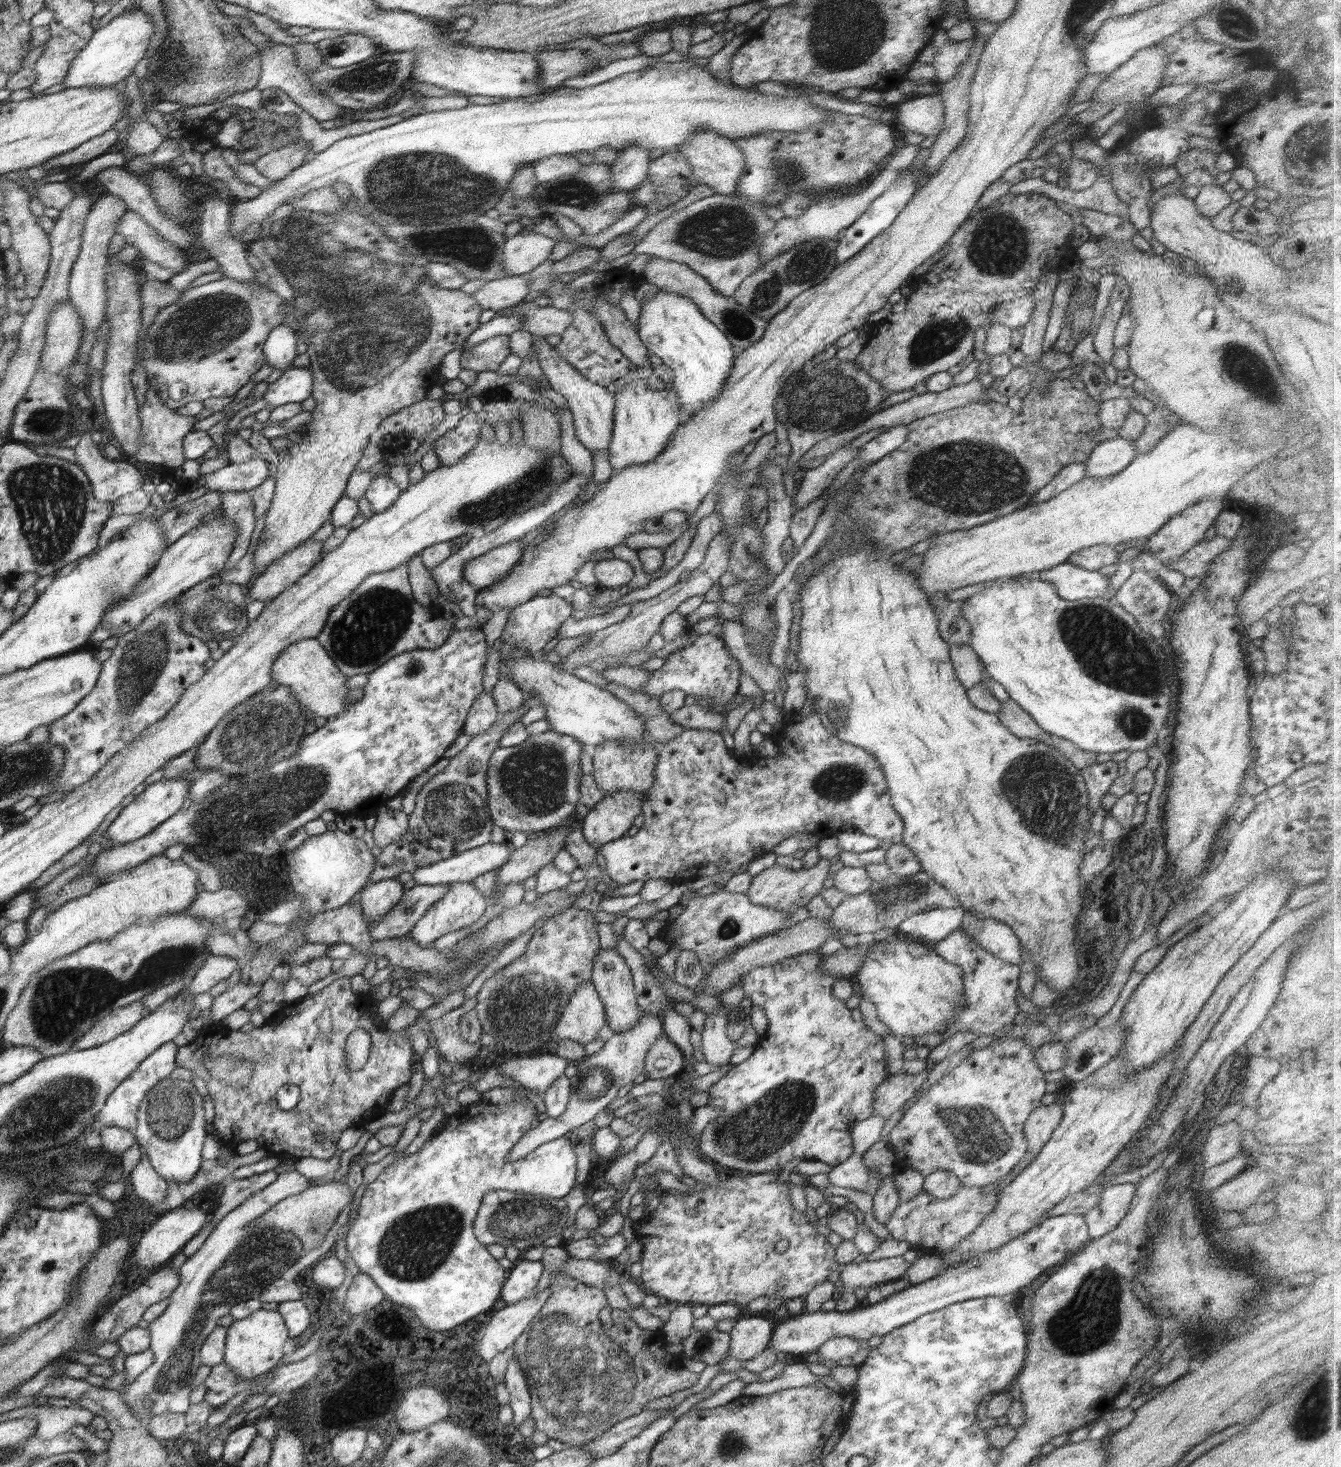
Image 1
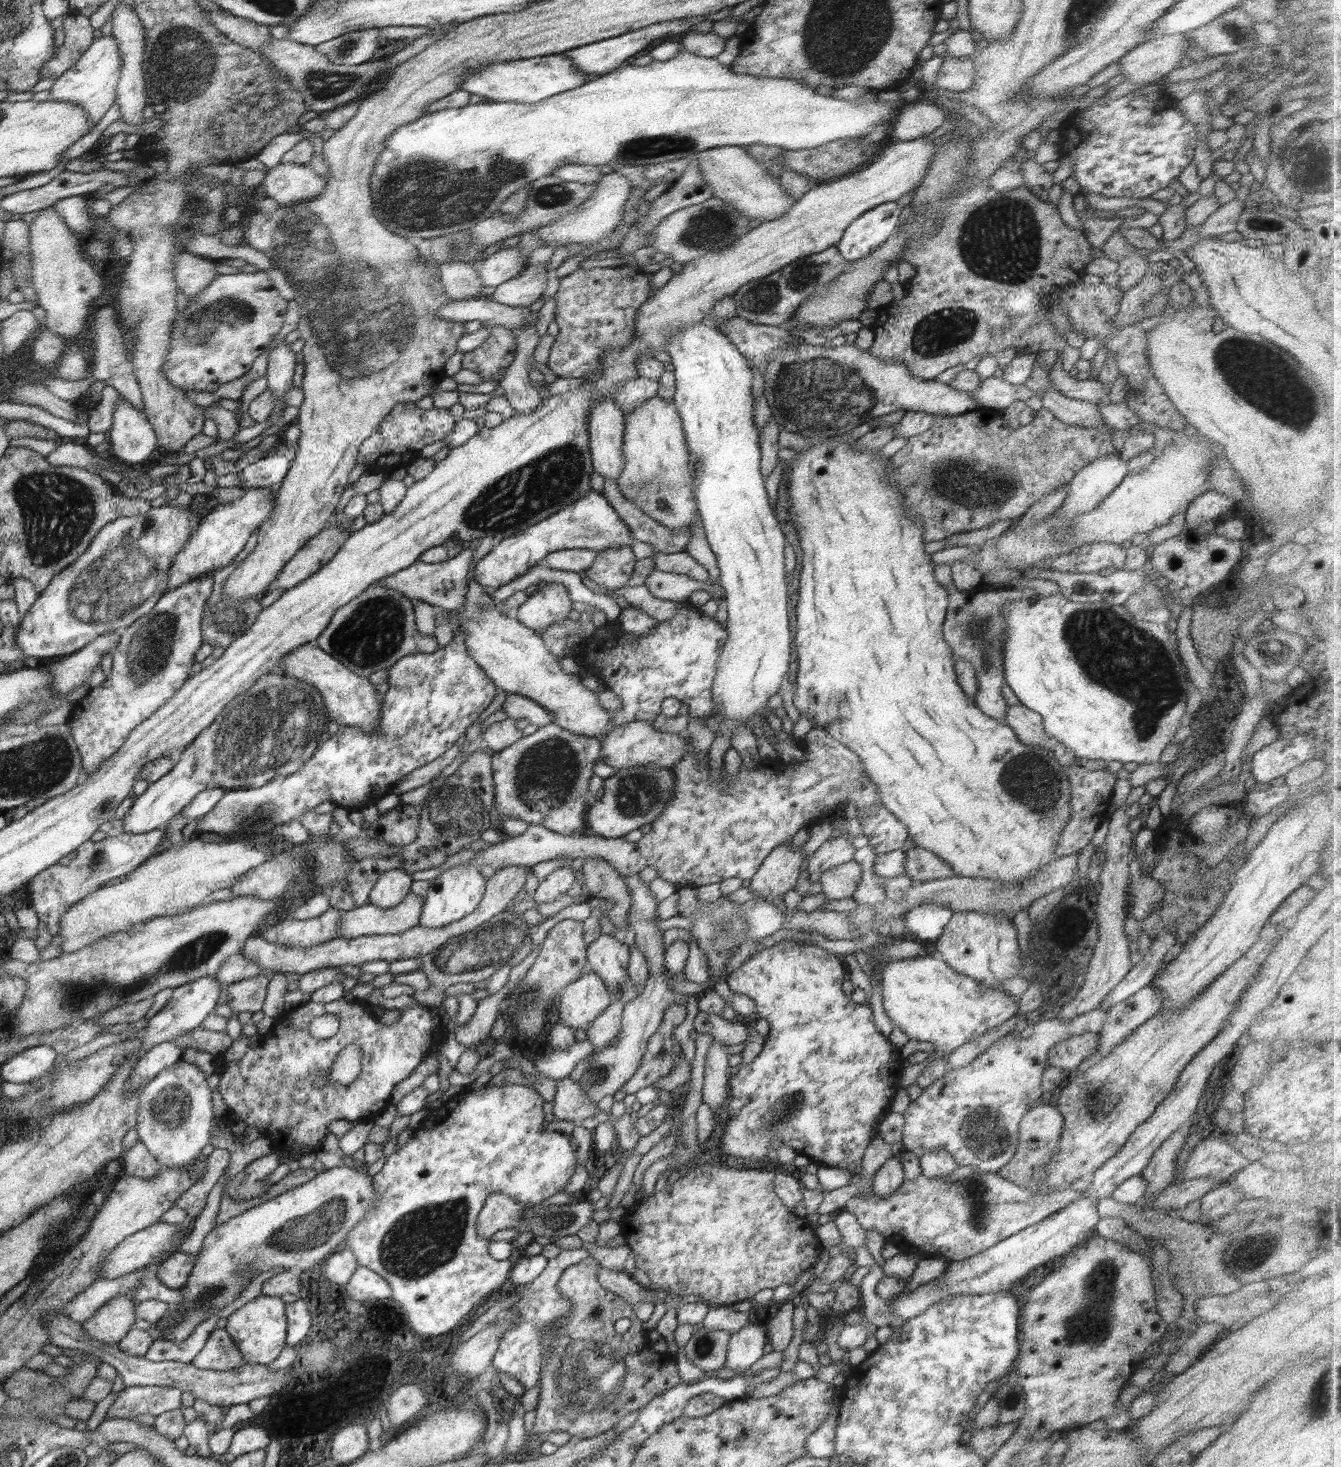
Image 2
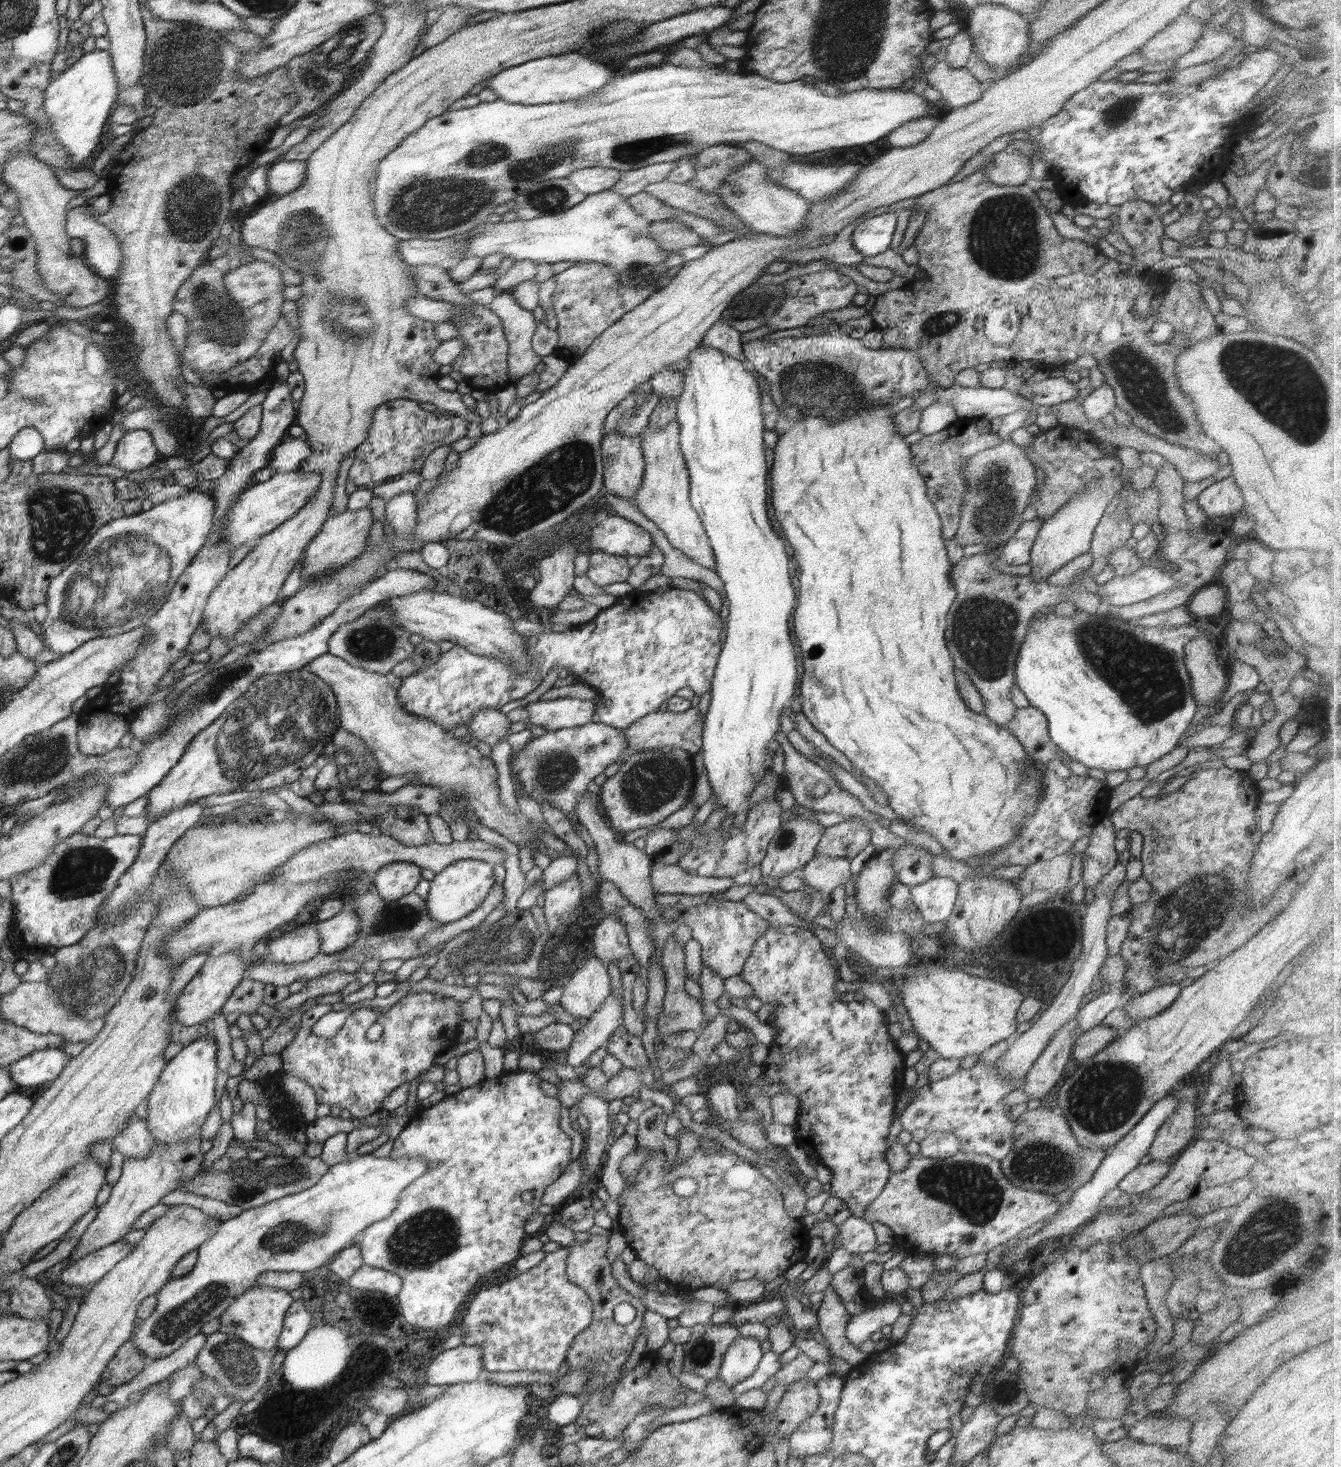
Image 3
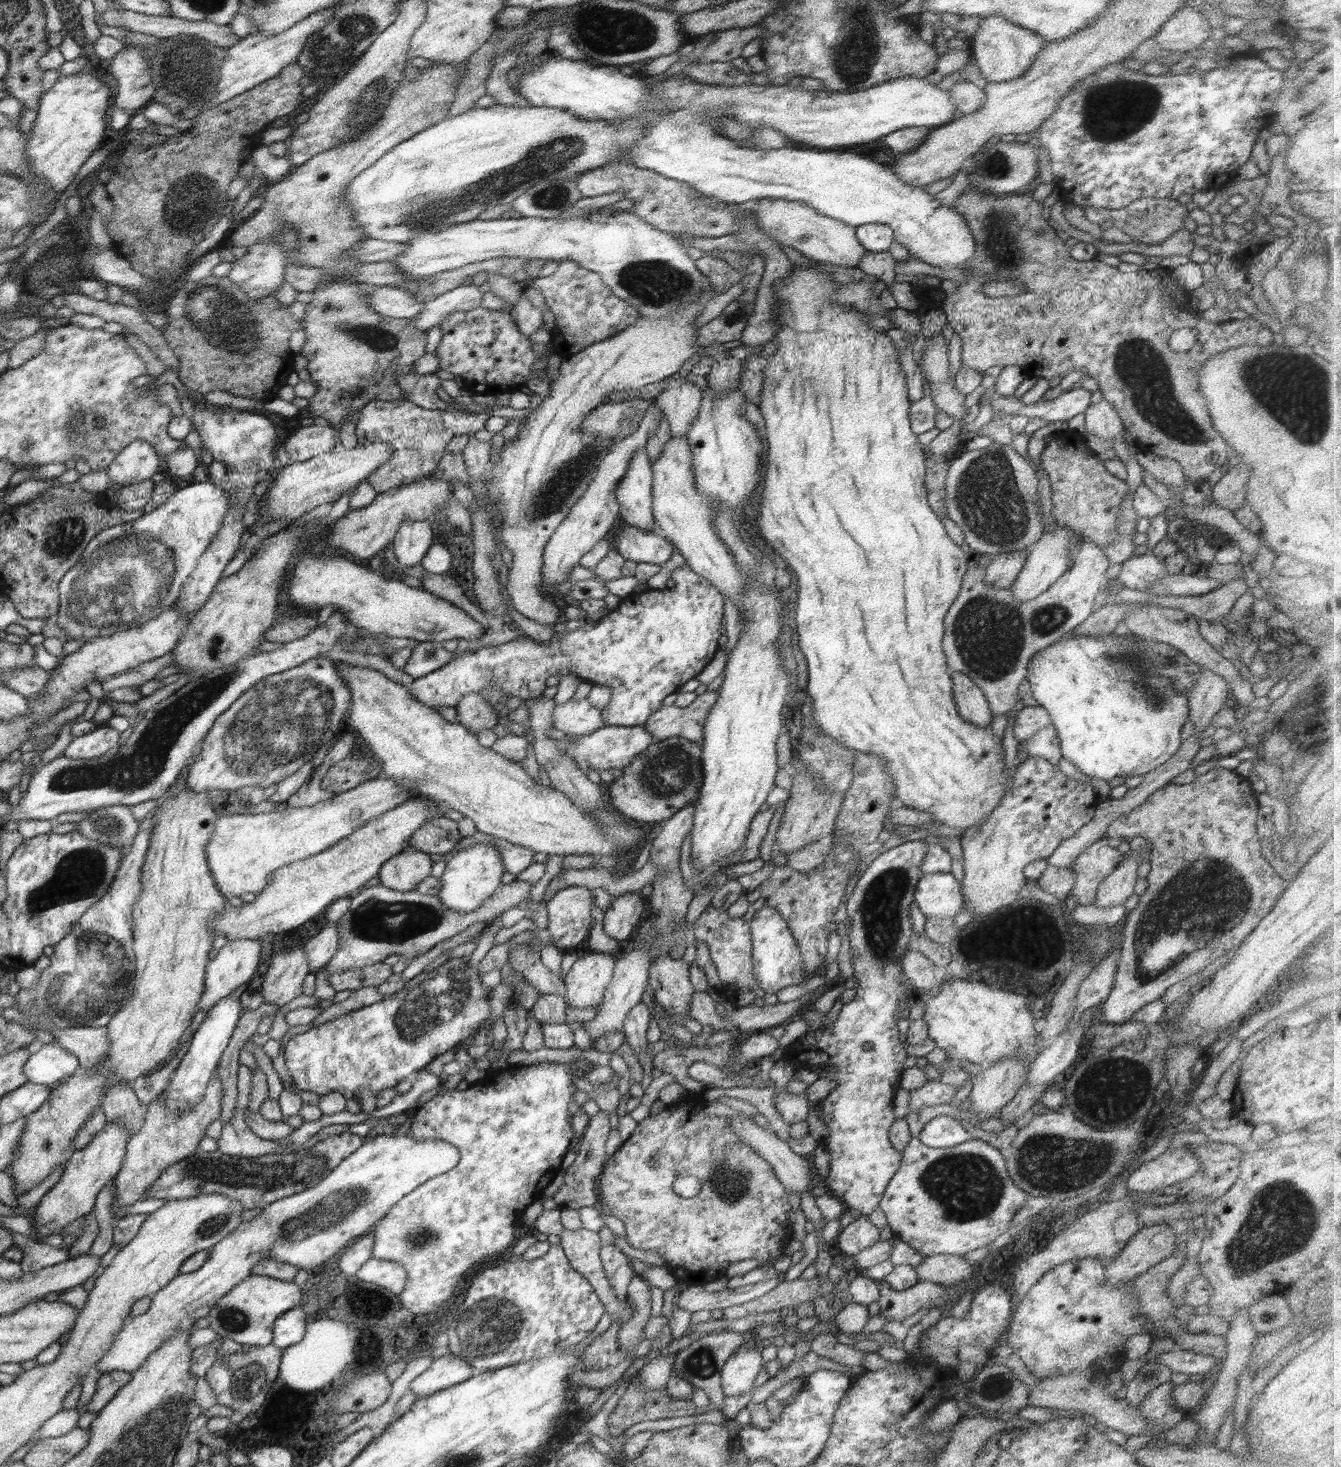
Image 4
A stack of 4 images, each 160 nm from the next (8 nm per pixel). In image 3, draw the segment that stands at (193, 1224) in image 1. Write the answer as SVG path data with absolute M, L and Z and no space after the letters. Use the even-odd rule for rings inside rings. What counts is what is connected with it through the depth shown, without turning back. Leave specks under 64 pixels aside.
M118 1241L96 1250L72 1265L67 1265L60 1273L60 1282L86 1289L96 1285L110 1270L125 1260L131 1250L133 1250L133 1245L125 1241Z

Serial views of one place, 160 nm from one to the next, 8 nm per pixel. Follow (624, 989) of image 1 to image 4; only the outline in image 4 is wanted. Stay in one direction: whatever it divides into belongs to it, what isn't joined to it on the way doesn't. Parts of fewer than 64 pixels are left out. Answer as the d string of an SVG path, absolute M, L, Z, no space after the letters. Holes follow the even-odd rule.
M628 892L622 896L611 898L608 909L603 912L603 929L610 938L617 942L627 940L634 934L638 923L648 917L648 903L638 892Z

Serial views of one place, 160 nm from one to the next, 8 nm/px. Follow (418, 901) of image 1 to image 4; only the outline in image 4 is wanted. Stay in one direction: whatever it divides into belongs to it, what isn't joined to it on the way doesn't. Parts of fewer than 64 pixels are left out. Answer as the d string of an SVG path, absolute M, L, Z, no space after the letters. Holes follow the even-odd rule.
M331 924L323 926L318 934L311 937L303 949L309 958L310 973L318 970L331 961L339 947L339 926Z

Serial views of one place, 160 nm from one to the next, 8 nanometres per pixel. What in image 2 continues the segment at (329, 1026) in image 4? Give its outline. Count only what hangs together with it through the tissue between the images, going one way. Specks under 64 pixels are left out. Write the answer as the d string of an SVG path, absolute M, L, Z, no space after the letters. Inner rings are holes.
M344 997L326 1003L308 1001L305 1005L282 1012L276 1017L271 1031L263 1036L260 1045L256 1048L248 1048L238 1064L223 1066L220 1070L216 1066L216 1074L220 1076L217 1092L222 1095L222 1100L228 1107L228 1120L238 1118L247 1126L255 1126L270 1139L274 1152L279 1153L288 1152L297 1146L307 1146L307 1148L316 1151L324 1142L329 1132L329 1124L332 1121L348 1120L354 1122L354 1120L364 1120L364 1118L367 1120L375 1119L382 1108L388 1107L394 1086L398 1082L402 1082L404 1078L407 1079L408 1076L411 1076L414 1068L424 1060L426 1052L434 1044L434 1036L440 1044L442 1038L450 1030L450 1028L436 1030L428 1006L419 1004L401 1011L400 1019L392 1026L382 1024L373 1013L372 1008L364 1001L346 1000ZM324 1014L337 1016L340 1020L340 1030L332 1038L318 1040L313 1038L308 1030L310 1022ZM352 1044L358 1046L362 1052L363 1069L356 1081L348 1085L340 1085L330 1081L326 1086L316 1088L314 1081L318 1078L328 1077L336 1056L346 1046L352 1046Z

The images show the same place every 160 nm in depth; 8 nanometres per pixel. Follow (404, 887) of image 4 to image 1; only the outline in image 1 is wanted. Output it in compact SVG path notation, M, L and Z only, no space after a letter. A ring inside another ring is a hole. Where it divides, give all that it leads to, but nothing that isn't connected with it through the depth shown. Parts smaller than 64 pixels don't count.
M398 877L368 883L359 895L360 911L368 926L383 920L401 901L405 890Z

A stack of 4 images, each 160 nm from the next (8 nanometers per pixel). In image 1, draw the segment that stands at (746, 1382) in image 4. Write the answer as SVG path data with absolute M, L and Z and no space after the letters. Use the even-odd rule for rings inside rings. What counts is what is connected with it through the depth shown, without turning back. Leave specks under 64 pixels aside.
M760 1316L738 1320L729 1332L727 1356L746 1362L761 1354L769 1343L772 1324Z

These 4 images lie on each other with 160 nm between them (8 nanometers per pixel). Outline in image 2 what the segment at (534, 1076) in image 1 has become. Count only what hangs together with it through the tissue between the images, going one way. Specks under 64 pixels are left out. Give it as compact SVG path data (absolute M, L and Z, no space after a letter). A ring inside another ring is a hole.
M575 1041L574 1045L562 1052L552 1052L534 1058L534 1066L540 1072L540 1077L560 1081L570 1077L576 1069L576 1064L592 1054L594 1054L594 1047L590 1041Z

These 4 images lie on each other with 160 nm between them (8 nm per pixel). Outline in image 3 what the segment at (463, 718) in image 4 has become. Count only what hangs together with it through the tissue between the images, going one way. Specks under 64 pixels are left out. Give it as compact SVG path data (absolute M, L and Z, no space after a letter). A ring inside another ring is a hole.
M494 708L479 710L473 715L473 720L468 724L469 732L473 734L474 740L482 741L491 747L498 744L502 738L507 738L512 722L506 714Z

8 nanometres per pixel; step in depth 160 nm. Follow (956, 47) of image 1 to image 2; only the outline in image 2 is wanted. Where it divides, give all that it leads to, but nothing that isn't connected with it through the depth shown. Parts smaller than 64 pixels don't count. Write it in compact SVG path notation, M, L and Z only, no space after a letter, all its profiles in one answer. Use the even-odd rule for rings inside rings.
M945 55L934 87L953 93L966 92L975 80L975 69L970 59L962 60Z

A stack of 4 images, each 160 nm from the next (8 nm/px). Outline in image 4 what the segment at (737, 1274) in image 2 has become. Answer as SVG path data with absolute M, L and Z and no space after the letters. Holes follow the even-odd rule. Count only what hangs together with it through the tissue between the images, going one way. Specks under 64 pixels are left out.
M682 1099L677 1103L666 1106L662 1113L658 1113L652 1117L646 1118L637 1124L636 1130L632 1136L625 1140L623 1145L610 1156L610 1160L605 1163L602 1175L599 1178L597 1188L599 1189L599 1198L597 1207L604 1214L616 1216L624 1222L625 1231L621 1242L627 1245L627 1249L631 1252L640 1248L640 1250L650 1250L650 1252L658 1252L664 1258L664 1264L669 1271L677 1278L677 1282L683 1282L690 1285L705 1285L707 1282L717 1277L722 1277L728 1266L740 1260L758 1260L759 1266L771 1266L783 1254L785 1242L792 1236L789 1234L789 1213L792 1206L788 1201L786 1188L783 1187L780 1180L776 1177L772 1166L759 1154L756 1154L749 1146L746 1146L740 1138L740 1135L734 1134L731 1129L730 1117L708 1117L704 1113L706 1102L704 1100L687 1100ZM680 1176L694 1176L702 1182L702 1192L694 1198L682 1198L673 1191L673 1184L676 1178Z

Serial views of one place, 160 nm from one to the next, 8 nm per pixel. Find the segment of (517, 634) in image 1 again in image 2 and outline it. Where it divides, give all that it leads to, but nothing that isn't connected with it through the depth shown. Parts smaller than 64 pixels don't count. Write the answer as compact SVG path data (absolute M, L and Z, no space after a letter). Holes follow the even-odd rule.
M548 583L538 588L513 614L522 625L540 635L544 629L569 619L572 613L572 600L566 587Z

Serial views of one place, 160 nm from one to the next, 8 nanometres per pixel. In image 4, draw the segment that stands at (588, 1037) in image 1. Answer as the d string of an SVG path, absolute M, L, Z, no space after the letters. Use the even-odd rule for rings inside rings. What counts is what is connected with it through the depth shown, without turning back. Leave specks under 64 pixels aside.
M589 953L576 960L564 977L565 1004L574 1008L597 1007L613 977L618 957L610 953Z

